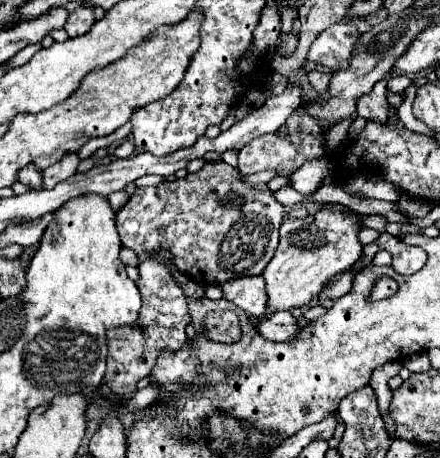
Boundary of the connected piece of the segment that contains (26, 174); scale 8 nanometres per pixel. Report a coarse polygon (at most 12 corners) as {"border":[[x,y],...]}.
{"border":[[27,166],[19,174],[19,182],[41,188],[41,172]]}

